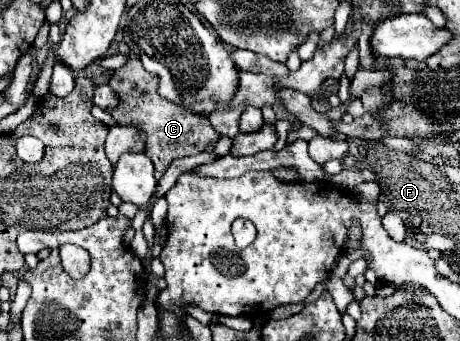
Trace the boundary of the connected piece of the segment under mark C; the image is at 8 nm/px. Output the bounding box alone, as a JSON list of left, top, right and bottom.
[108,58,220,180]

